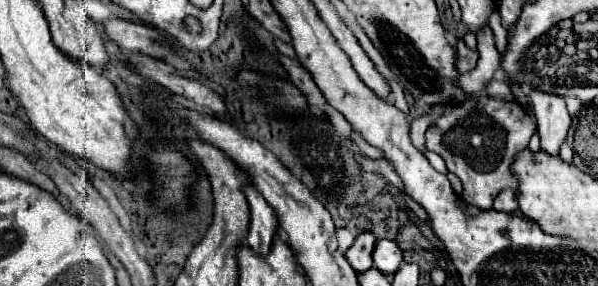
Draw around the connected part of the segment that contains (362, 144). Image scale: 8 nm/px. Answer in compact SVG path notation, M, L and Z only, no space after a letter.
M352 130L352 142L362 150L362 154L364 156L368 156L368 158L372 158L372 160L378 160L378 158L384 158L384 152L380 150L380 148L376 148L376 146L372 146L372 144L368 144L356 130Z

